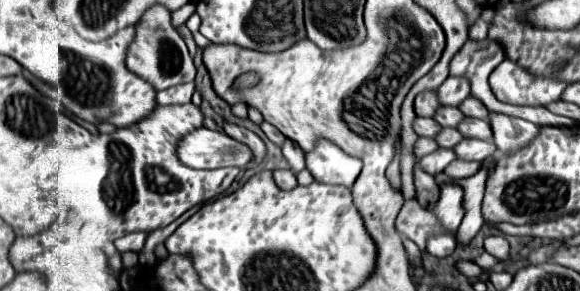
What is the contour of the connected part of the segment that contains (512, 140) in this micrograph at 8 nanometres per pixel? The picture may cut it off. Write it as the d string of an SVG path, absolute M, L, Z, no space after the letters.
M491 113L491 129L493 129L493 139L497 145L497 159L501 155L515 155L515 151L521 151L539 135L539 127L531 125L529 121Z

